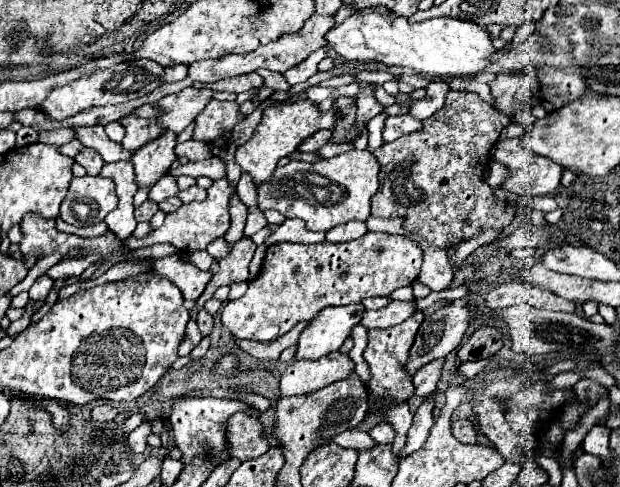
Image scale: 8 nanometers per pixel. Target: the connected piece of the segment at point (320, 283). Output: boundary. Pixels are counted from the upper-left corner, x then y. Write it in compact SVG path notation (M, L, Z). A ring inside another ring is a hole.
M366 233L348 243L276 243L266 249L262 271L236 301L226 301L222 323L238 339L274 341L296 323L314 319L324 307L360 303L366 297L390 295L398 287L410 285L422 267L420 245L404 235Z

